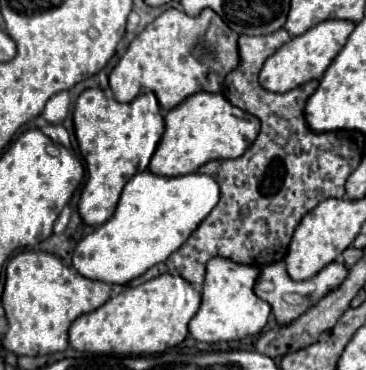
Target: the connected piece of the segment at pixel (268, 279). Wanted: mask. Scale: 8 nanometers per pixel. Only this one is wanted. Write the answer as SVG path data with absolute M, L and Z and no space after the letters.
M278 262L278 264L266 264L260 268L260 274L258 274L258 280L254 284L254 292L258 298L266 300L270 306L272 306L272 314L276 316L278 324L290 324L292 320L296 320L302 312L306 312L308 308L312 308L322 296L326 296L326 292L338 288L338 284L342 284L342 280L346 278L346 272L348 268L340 262L332 262L328 264L326 268L322 268L316 276L312 276L310 280L304 280L304 282L294 282L290 280L290 276L286 274L286 268L284 268L284 262Z

